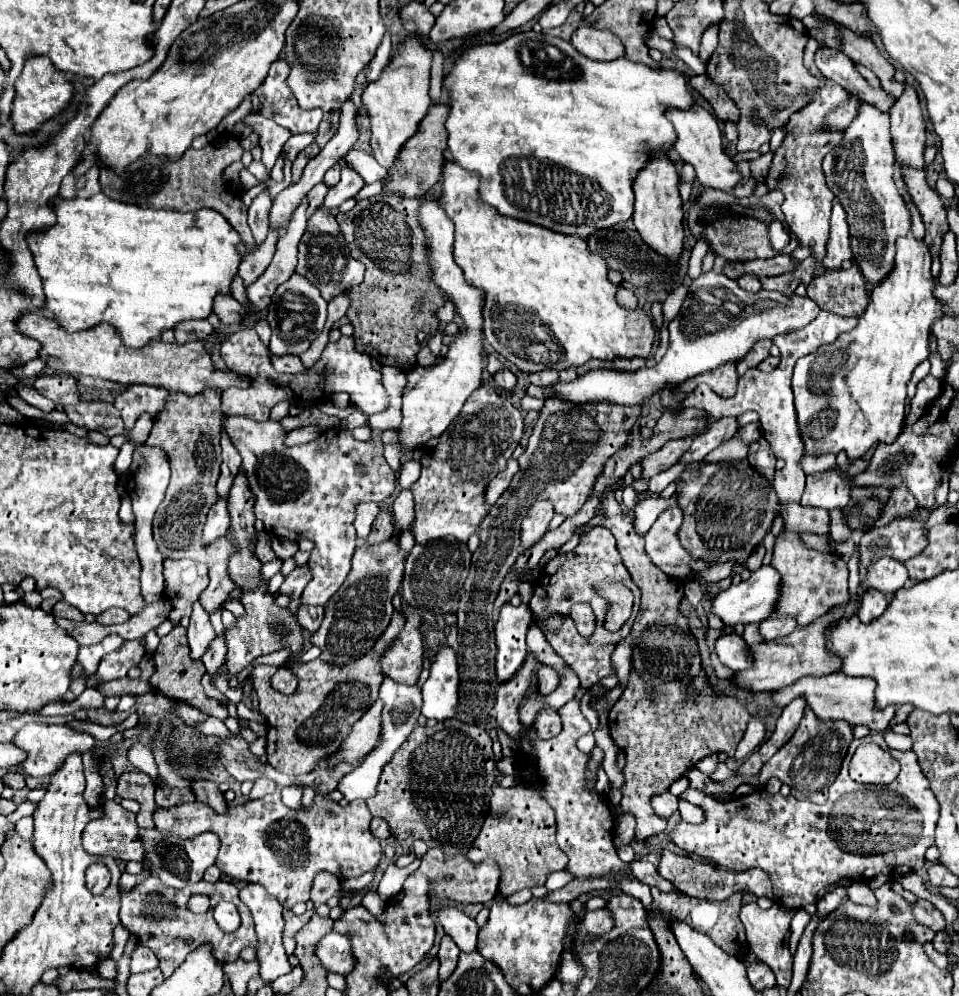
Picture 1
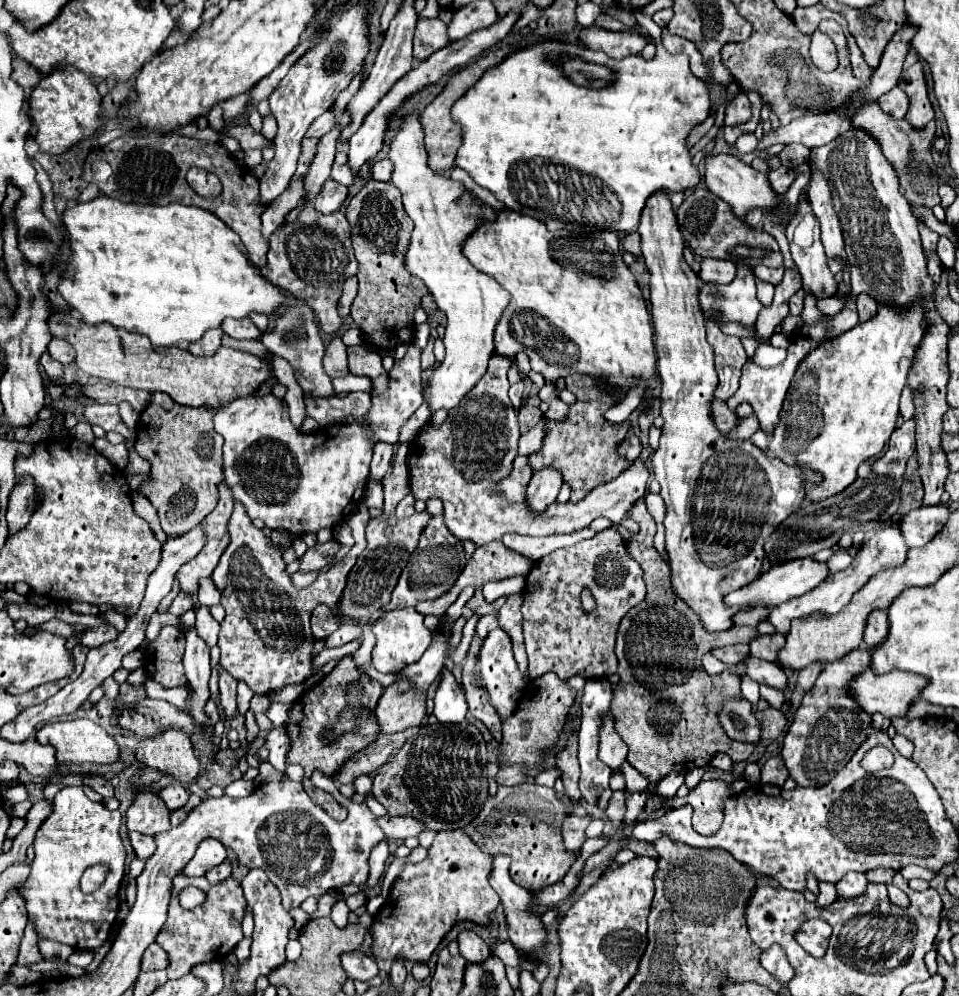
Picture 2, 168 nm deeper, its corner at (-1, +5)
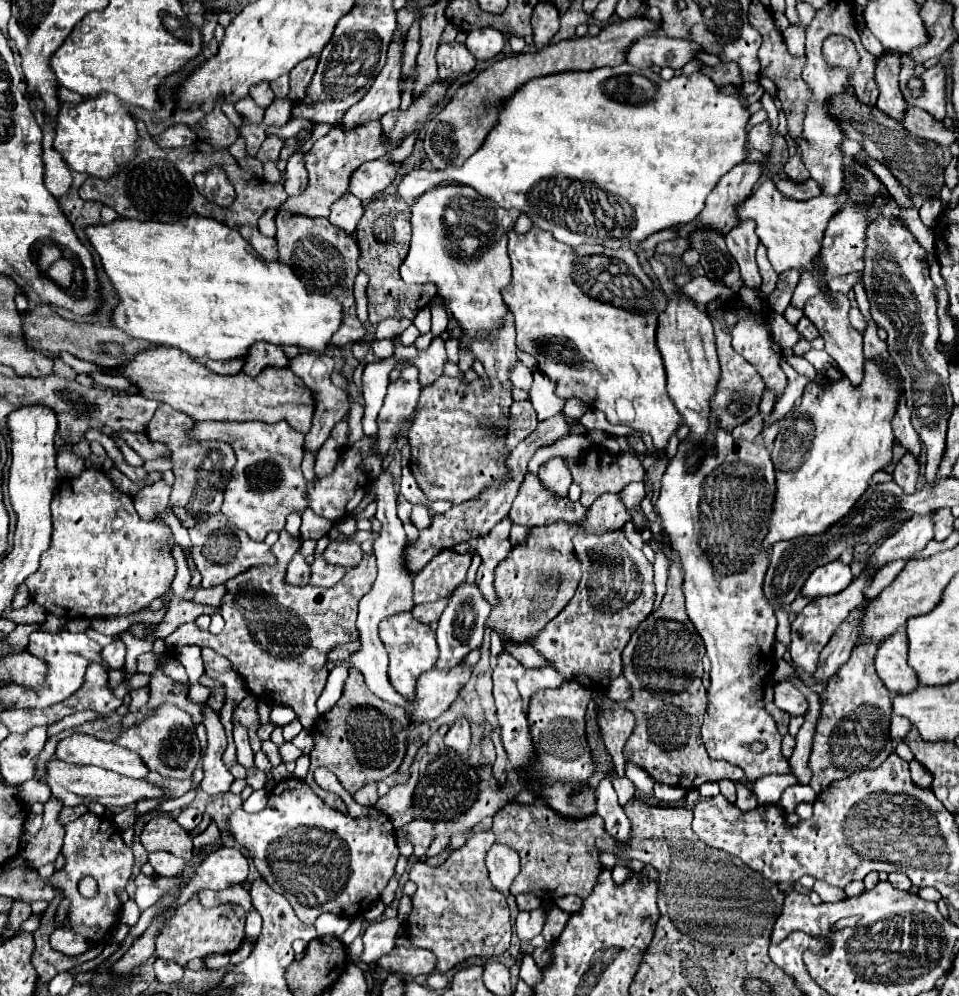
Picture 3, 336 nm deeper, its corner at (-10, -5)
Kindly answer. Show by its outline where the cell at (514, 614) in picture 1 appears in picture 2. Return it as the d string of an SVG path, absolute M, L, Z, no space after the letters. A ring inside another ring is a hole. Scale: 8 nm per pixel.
M501 627L493 629L487 635L487 639L485 639L483 647L481 647L481 653L479 653L479 663L481 663L483 681L485 681L485 687L487 687L487 693L489 693L489 701L497 709L499 717L505 721L515 711L517 699L521 697L521 693L523 693L525 685L527 685L527 679L517 669L517 663L513 659L513 651L511 651L511 639Z

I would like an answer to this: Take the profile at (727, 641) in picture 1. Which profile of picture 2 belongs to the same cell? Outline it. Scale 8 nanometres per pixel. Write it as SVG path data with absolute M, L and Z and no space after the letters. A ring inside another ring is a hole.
M747 657L743 663L747 667L747 675L751 679L755 679L757 683L769 685L769 687L779 689L779 691L783 691L787 687L787 675L775 663L769 663L763 659L753 659L753 657Z

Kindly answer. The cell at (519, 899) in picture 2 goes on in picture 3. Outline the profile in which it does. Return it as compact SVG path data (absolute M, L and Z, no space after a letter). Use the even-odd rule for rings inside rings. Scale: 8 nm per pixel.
M494 843L492 849L486 855L486 865L490 871L492 885L502 893L510 895L510 885L520 873L520 857L514 849L508 849L506 845Z

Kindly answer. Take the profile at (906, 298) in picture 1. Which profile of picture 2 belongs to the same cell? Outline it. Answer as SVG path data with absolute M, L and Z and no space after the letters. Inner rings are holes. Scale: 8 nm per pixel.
M921 303L905 311L893 307L879 307L879 313L873 319L869 319L867 323L859 323L851 331L831 341L821 343L801 361L785 397L779 423L775 425L773 437L769 441L769 451L787 465L797 465L801 469L821 473L821 483L805 483L805 501L817 503L821 499L841 493L857 477L859 463L873 459L887 445L899 417L899 397L907 383L907 373L911 369L915 349L921 337Z

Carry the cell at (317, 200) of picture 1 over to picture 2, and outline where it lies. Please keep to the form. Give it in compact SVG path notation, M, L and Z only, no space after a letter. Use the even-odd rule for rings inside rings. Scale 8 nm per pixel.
M327 179L327 183L323 185L323 191L315 197L313 205L317 211L321 211L323 215L329 215L329 213L335 213L341 209L343 201L347 199L347 187L341 185L341 183L335 183L333 179Z

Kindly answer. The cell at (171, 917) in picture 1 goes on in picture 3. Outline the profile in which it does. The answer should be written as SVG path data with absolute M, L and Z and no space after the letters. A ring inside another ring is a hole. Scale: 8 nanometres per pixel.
M194 893L182 907L176 909L172 923L168 923L160 937L156 939L156 955L160 959L174 961L178 965L186 965L190 959L204 959L210 955L230 955L234 953L246 933L244 933L244 923L246 923L246 913L238 905L220 905L214 909L206 909L200 901L198 895Z

